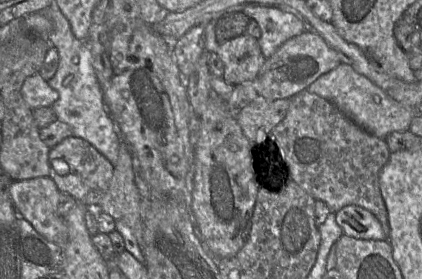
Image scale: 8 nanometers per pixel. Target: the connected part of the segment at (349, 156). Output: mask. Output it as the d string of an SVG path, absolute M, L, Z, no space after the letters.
M308 89L290 99L286 116L268 137L269 145L265 145L262 156L264 163L281 160L288 171L287 177L315 200L323 201L331 213L347 205L367 209L379 220L386 237L389 236L388 213L379 185L380 171L391 154L384 139L359 127L332 103Z

